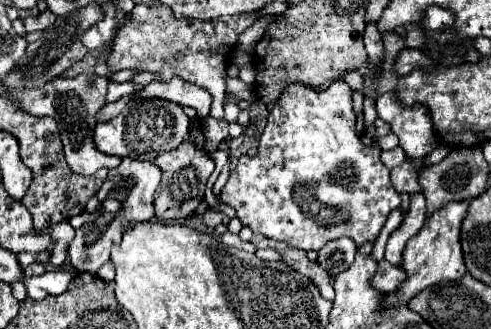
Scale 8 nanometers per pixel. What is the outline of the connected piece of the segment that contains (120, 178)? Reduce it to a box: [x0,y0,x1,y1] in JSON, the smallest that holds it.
[67,157,163,273]

